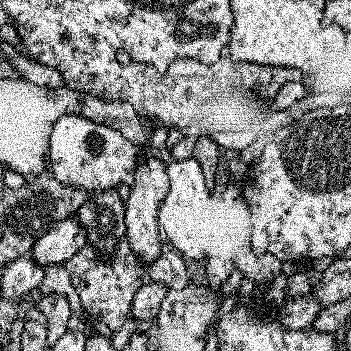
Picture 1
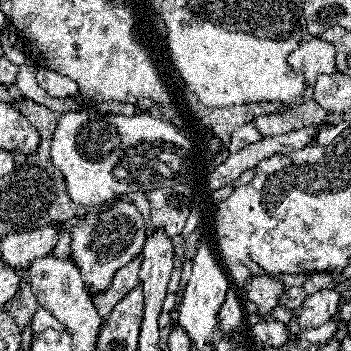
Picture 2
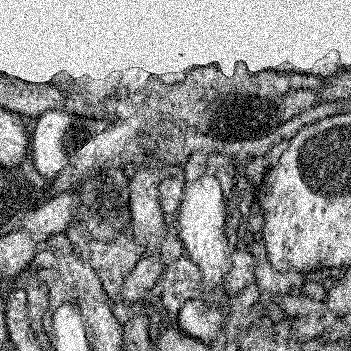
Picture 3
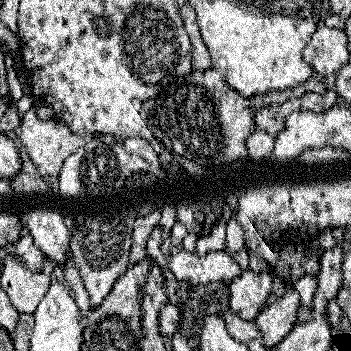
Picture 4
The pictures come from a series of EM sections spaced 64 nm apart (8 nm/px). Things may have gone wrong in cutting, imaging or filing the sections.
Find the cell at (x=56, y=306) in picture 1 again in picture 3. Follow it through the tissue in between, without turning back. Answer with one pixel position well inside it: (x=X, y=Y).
(x=59, y=293)

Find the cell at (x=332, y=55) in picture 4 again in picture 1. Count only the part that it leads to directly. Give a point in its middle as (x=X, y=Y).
(x=347, y=13)

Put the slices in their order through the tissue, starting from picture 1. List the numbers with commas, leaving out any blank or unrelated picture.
1, 3, 2, 4

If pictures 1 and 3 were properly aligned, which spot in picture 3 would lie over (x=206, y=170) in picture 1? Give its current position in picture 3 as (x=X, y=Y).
(x=223, y=177)

